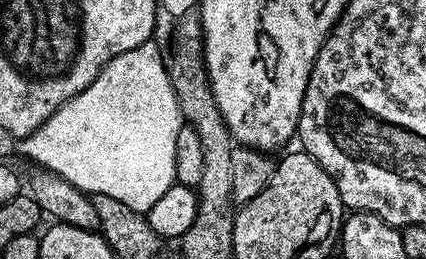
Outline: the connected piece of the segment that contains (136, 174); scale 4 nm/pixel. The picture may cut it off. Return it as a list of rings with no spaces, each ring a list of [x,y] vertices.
[[[150,39],[134,47],[134,51],[122,51],[122,55],[110,59],[90,87],[58,107],[58,111],[54,111],[54,115],[50,115],[42,127],[23,138],[22,145],[36,160],[37,166],[74,183],[74,187],[83,193],[110,195],[110,199],[118,199],[118,203],[126,203],[126,207],[134,207],[134,211],[147,214],[148,209],[158,203],[158,198],[177,184],[174,142],[178,140],[181,124],[174,87],[170,87],[170,79],[166,75],[166,67],[162,67],[162,55],[158,55],[156,42]]]

